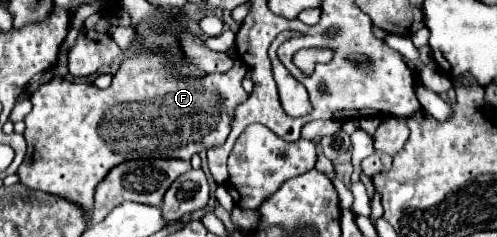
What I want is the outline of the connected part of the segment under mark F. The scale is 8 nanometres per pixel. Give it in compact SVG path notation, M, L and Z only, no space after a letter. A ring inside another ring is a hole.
M131 27L109 29L115 43L125 53L115 79L109 89L97 89L87 83L73 83L65 77L53 75L51 81L41 85L29 95L33 109L25 117L25 139L27 155L21 163L17 175L21 183L33 191L51 193L73 201L79 209L89 213L93 209L93 195L97 185L107 177L113 165L131 159L185 159L189 161L195 153L207 151L209 147L219 147L225 143L235 107L249 95L243 91L241 81L245 71L227 73L207 73L203 77L181 77L175 75L165 51L149 51L139 45L139 37Z

